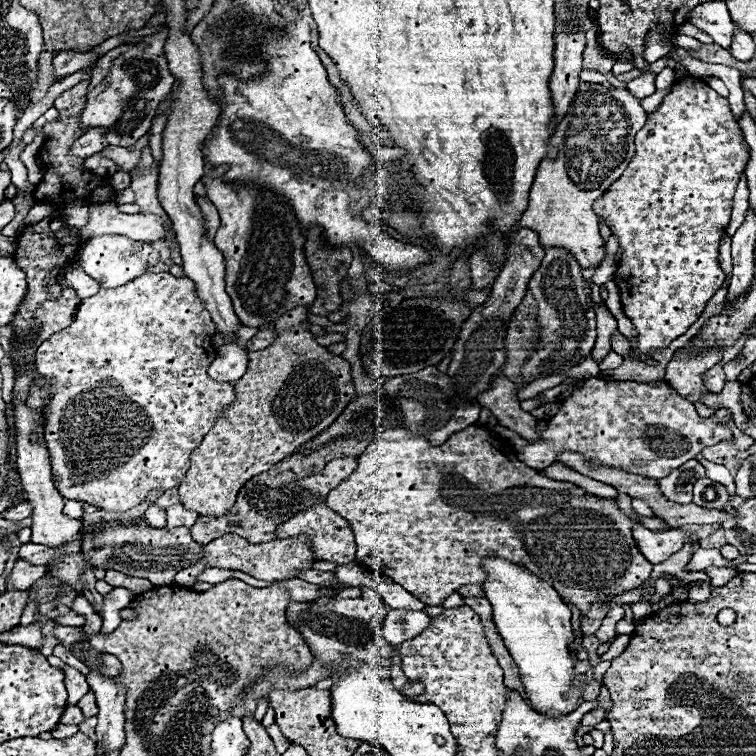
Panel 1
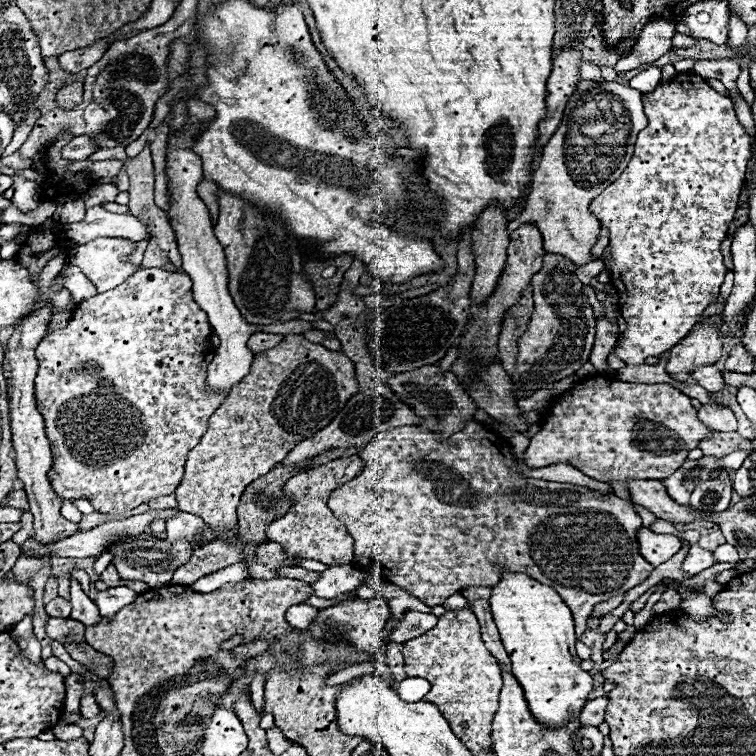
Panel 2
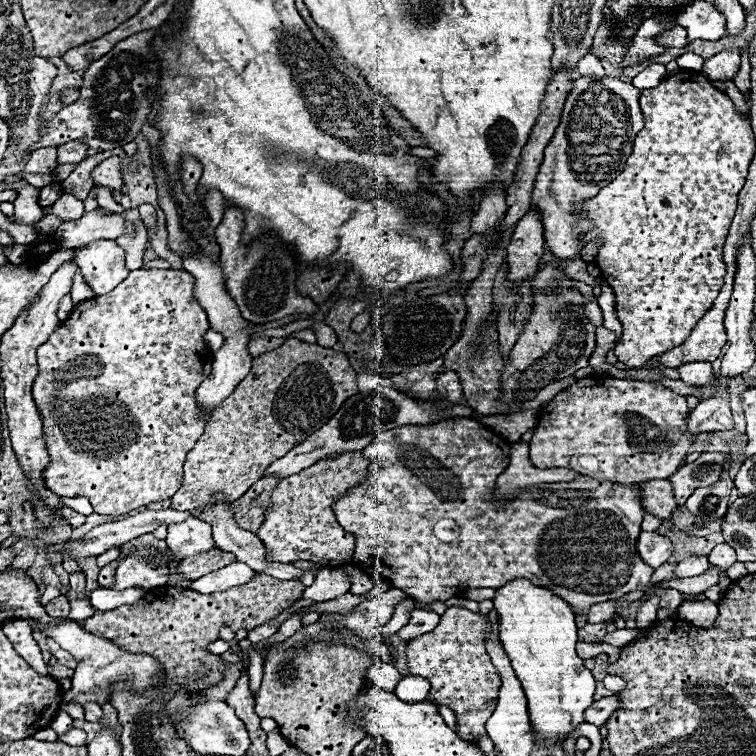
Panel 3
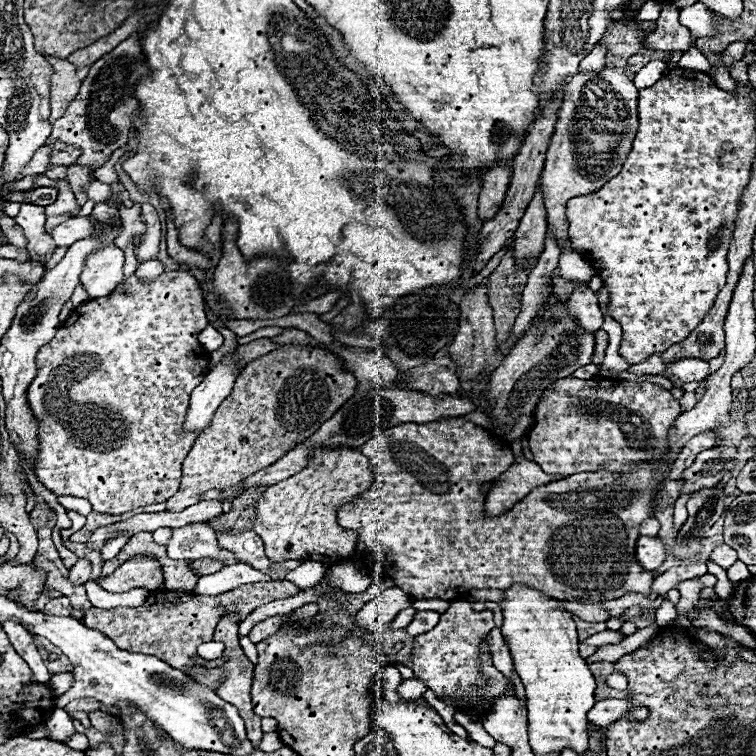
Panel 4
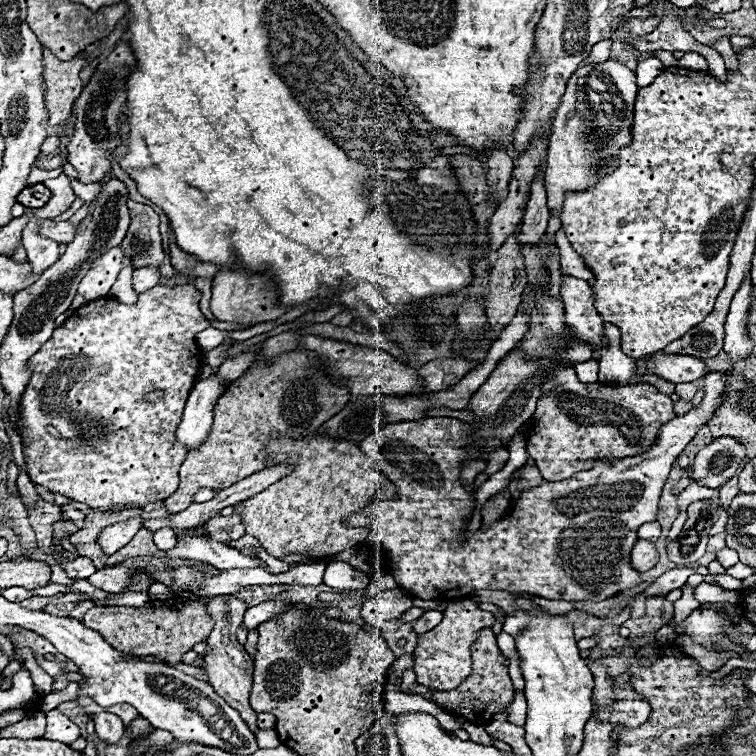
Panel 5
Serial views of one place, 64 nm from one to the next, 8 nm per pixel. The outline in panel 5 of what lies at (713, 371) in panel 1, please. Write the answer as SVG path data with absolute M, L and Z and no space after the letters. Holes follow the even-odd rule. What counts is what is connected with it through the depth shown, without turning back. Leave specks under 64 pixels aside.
M656 352L656 354L648 356L648 360L644 364L648 368L648 374L664 378L672 384L694 382L706 374L706 364L688 354Z

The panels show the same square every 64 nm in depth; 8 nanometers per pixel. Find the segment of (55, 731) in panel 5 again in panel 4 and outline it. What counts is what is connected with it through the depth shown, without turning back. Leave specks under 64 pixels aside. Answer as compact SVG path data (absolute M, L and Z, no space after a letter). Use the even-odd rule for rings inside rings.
M62 708L52 710L50 718L46 720L46 728L48 728L48 738L56 742L66 742L72 734L76 734L70 714L66 714Z

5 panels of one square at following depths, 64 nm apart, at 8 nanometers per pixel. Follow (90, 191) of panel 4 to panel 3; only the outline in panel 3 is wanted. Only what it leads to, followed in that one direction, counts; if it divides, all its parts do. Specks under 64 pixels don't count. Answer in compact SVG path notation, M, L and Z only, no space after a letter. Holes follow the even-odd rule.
M96 185L93 190L96 194L96 200L99 207L102 207L112 213L121 213L125 210L124 207L119 205L119 203L113 199L109 187Z

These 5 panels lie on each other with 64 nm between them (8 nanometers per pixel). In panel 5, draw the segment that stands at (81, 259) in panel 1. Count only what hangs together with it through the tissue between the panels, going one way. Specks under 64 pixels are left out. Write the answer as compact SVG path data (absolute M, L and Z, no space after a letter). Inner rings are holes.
M112 248L92 263L90 271L81 280L78 293L84 298L84 304L104 298L110 294L112 284L116 282L118 272L122 270L124 254L120 248Z

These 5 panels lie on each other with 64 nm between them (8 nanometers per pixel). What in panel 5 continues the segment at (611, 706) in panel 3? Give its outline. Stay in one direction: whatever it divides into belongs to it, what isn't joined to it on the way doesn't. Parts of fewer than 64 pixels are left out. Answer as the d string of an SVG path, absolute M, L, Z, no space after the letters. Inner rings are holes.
M620 700L616 704L612 704L610 714L608 708L598 712L598 720L610 720L610 722L620 722L628 728L638 728L642 724L648 722L650 718L650 704L644 700Z

